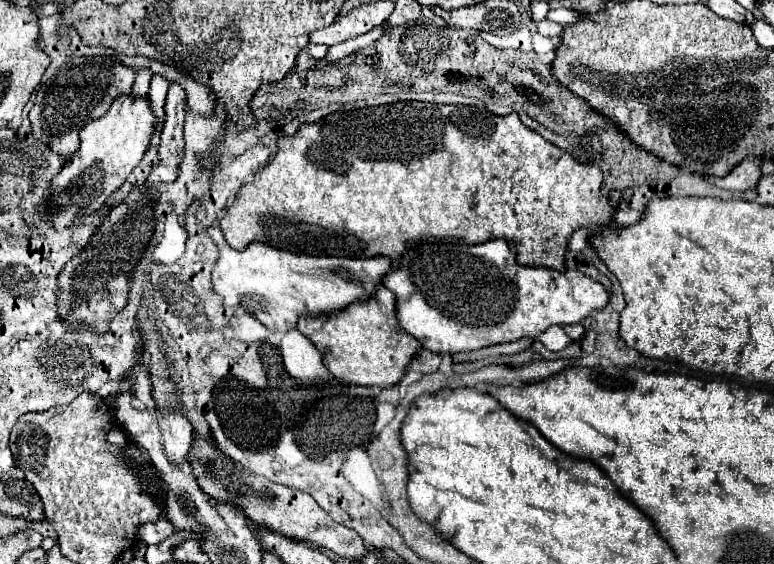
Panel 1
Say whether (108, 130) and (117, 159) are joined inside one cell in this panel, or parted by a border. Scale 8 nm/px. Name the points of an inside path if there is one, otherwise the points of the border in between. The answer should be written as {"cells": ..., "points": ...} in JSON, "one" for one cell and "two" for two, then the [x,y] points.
{"cells":"one","points":[[109,145]]}

